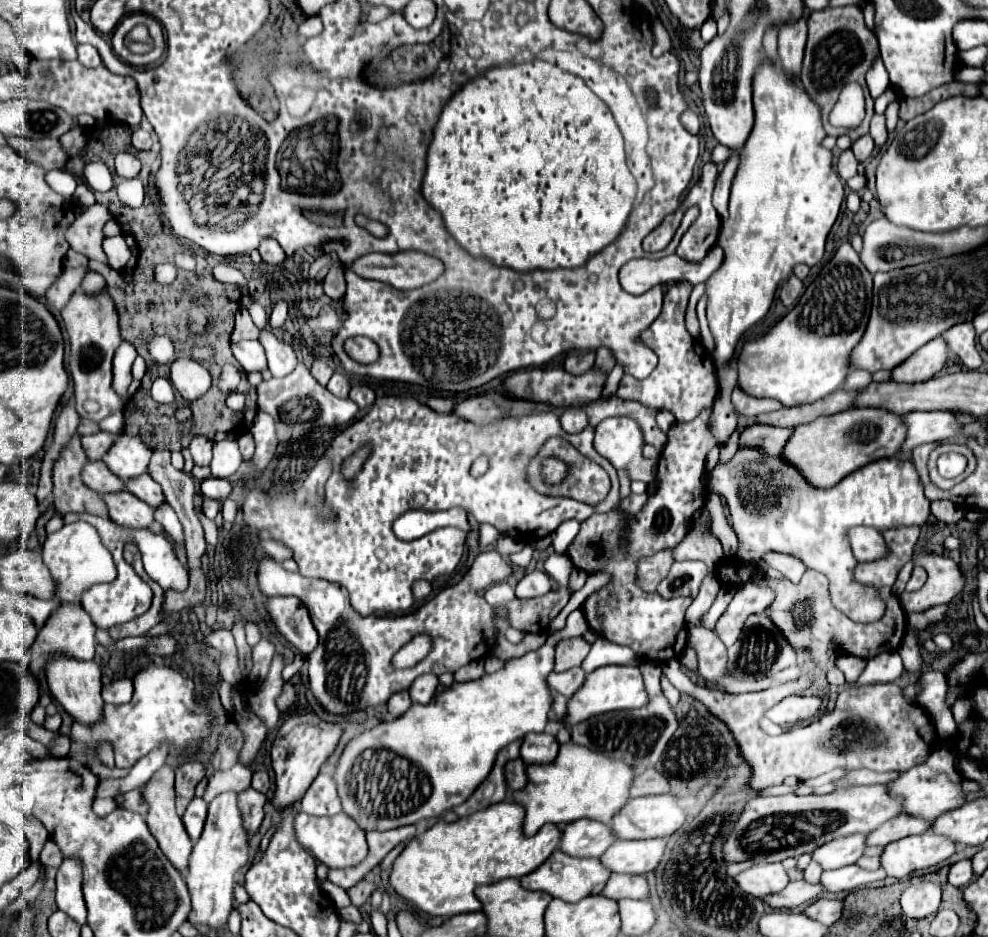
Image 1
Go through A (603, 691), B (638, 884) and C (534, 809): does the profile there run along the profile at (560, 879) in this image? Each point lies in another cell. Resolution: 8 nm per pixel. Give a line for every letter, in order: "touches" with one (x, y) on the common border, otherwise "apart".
A: apart
B: touches (606, 882)
C: apart

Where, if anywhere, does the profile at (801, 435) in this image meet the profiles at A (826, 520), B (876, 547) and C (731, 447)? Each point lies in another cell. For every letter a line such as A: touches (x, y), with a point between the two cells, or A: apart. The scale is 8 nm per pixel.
A: touches (840, 480)
B: apart
C: apart

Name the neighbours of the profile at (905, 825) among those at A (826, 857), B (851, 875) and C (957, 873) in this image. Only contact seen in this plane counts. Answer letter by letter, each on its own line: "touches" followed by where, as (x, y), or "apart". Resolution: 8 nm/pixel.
A: touches (866, 839)
B: apart
C: apart

